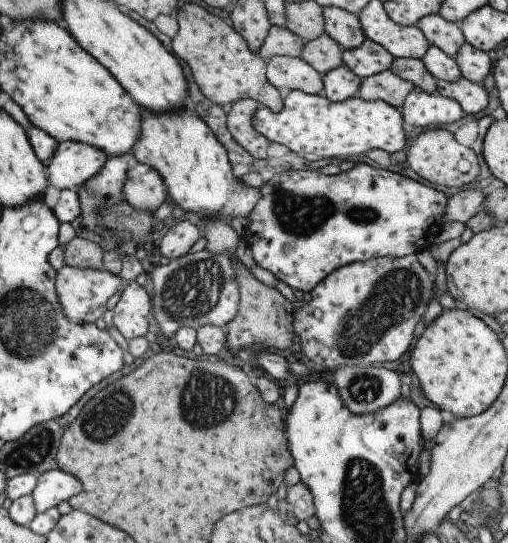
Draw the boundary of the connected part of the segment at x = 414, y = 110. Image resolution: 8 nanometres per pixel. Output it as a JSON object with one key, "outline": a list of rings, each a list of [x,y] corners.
{"outline":[[[416,86],[407,93],[400,111],[403,121],[414,127],[448,125],[465,115],[460,104],[454,99],[440,95],[437,91],[426,93]]]}

